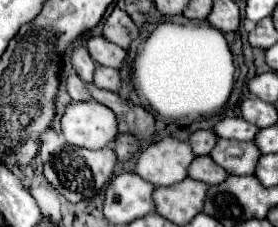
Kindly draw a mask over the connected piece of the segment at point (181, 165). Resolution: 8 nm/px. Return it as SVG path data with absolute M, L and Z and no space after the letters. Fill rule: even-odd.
M168 136L140 152L134 172L154 186L172 186L188 176L192 160L194 154L190 144Z

